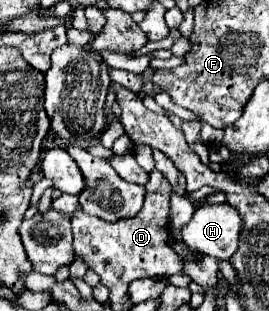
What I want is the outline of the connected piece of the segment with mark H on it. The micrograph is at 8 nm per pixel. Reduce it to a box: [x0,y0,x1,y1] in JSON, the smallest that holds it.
[182,203,244,259]

